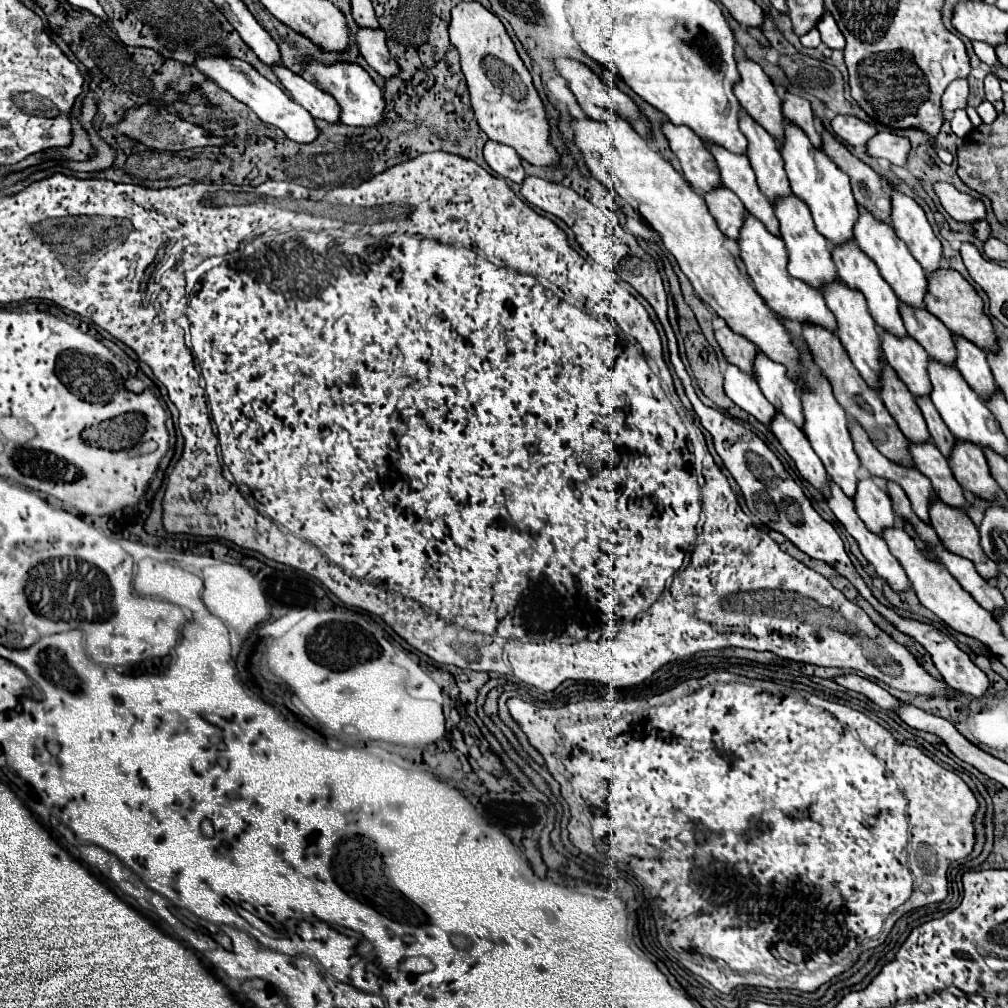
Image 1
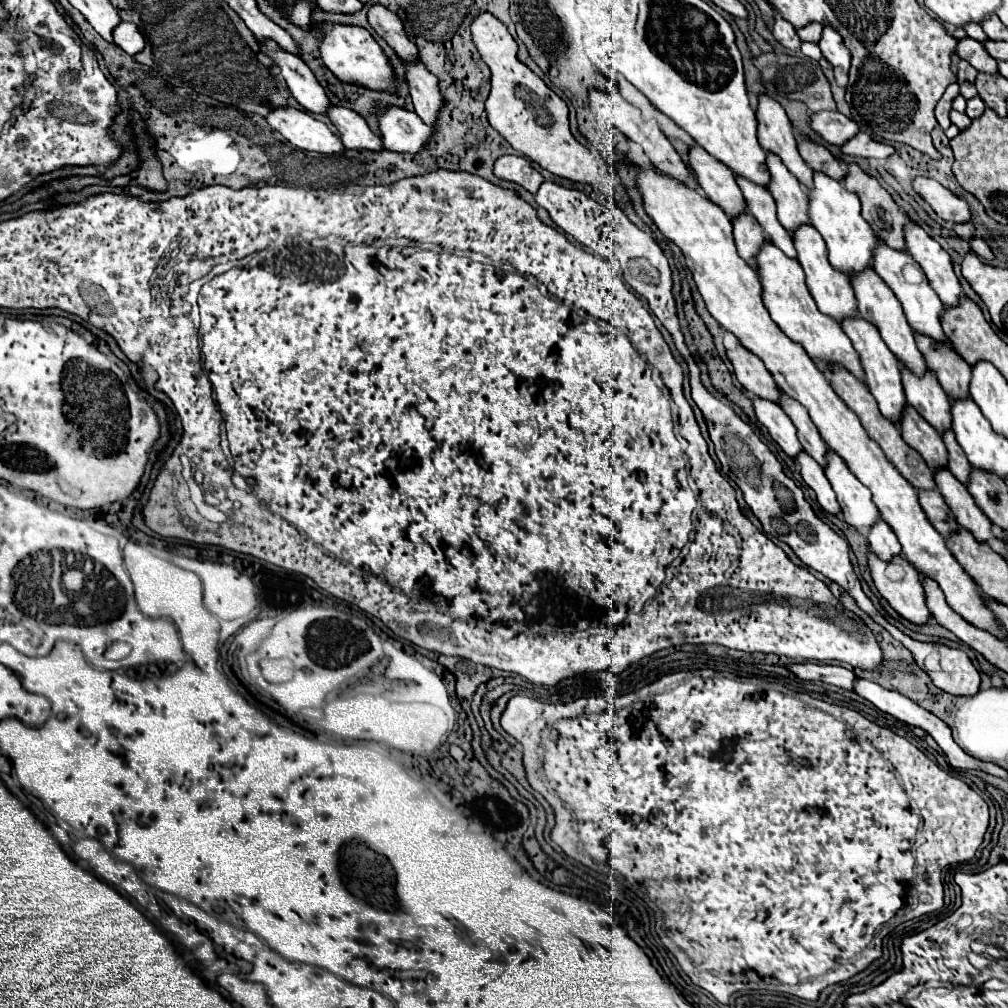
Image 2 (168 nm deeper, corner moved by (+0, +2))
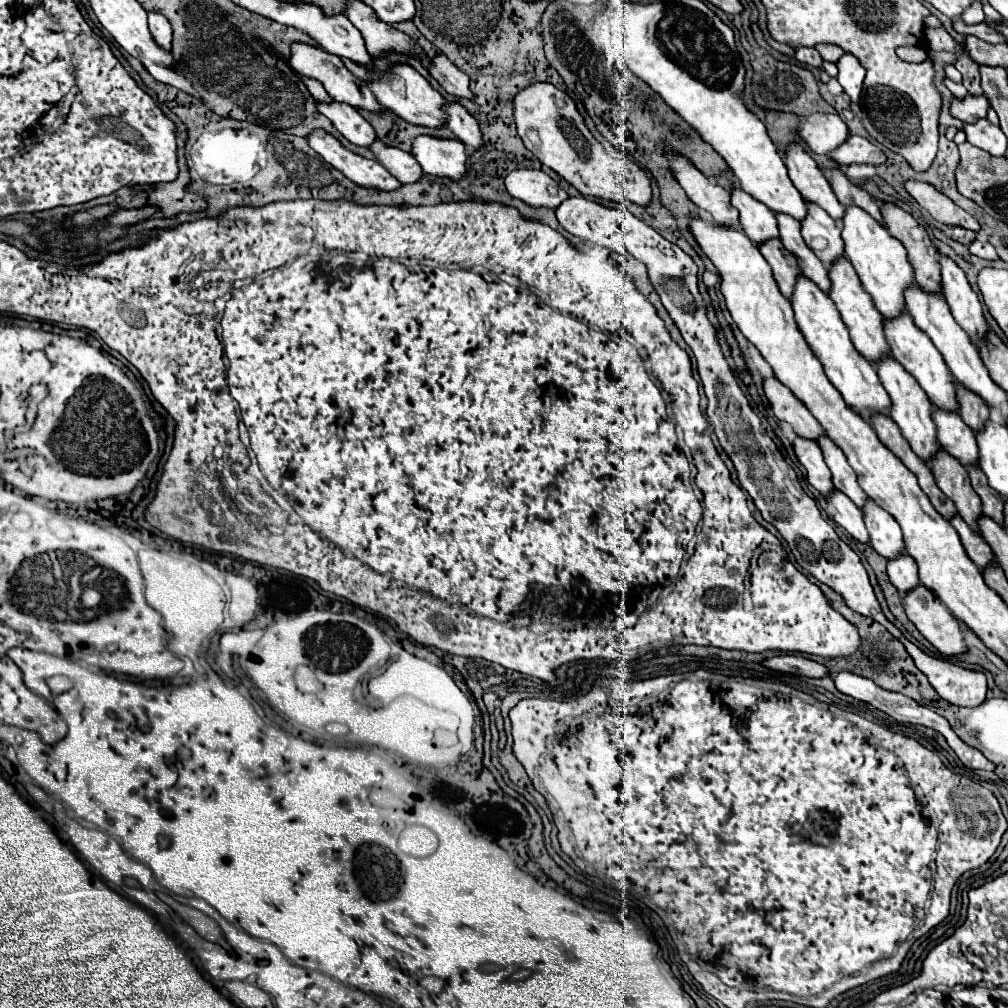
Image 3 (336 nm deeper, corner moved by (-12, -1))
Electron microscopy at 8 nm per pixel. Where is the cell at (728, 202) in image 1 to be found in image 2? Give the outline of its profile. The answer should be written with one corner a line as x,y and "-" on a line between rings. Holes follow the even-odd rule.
742,214
738,218
732,220
734,226
734,240
738,246
738,254
754,268
758,270
756,264
756,252
760,250
760,244
766,242
764,238
764,230
760,228
760,224
756,222
754,216
750,214

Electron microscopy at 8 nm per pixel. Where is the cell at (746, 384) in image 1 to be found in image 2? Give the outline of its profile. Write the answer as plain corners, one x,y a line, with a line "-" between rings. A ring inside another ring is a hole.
752,396
752,404
758,420
768,428
770,436
790,458
796,458
804,448
796,436
796,428
788,414
778,404
772,404
770,400
762,400
758,396

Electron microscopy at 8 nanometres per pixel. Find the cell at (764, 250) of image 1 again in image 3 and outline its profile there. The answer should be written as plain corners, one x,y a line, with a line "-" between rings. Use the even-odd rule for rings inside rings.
798,275
790,303
792,303
794,319
796,319
800,333
804,335
812,353
822,363
826,377
842,393
846,403
864,417
868,417
864,411
888,413
886,409
890,407
890,397
888,397
886,389
882,387
874,365
868,363
854,347
850,335
848,335
848,329
844,327
840,315
836,313
836,305
832,303
832,299
816,283
812,283
812,279
808,279
806,275

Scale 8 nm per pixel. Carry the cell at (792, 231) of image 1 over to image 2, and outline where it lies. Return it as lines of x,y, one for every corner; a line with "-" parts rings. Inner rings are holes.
802,226
796,230
794,238
794,246
798,250
798,262
804,268
806,274
806,284
808,290
812,294
812,298
818,304
818,310
830,318
834,318
836,322
842,322
846,318
854,318
856,316
856,298
854,298
854,290
850,284
848,276
842,276
840,272
836,272
830,264
828,264
828,248
822,240
822,236
816,232
816,228
812,226

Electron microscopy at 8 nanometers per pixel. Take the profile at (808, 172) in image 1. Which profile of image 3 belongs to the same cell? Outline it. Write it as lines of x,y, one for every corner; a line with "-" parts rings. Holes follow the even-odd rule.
846,207
842,217
842,241
844,241
844,255
856,269
864,291
872,297
876,309
884,317
896,317
904,307
904,289
912,285
914,271
906,259
906,251
902,243
898,243
890,231
878,223
870,213
862,211
860,207

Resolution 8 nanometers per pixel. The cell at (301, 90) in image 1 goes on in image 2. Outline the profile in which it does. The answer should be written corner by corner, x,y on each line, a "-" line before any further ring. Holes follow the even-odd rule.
332,106
328,110
328,118
340,130
340,138
348,150
370,150
370,152
384,150
380,136
376,136
366,124
366,120
354,110

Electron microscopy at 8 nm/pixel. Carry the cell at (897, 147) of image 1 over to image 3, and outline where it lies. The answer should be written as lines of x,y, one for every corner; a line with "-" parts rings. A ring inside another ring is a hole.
852,135
848,137
842,147
838,147
836,151
830,153
830,157
838,163
838,165
852,165
852,163
886,163
886,155
884,151
880,151
876,145
872,145
866,137
860,135

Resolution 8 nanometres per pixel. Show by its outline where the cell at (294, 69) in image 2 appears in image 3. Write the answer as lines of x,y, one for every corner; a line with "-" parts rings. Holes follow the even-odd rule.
316,101
316,109
326,115
332,125
354,145
362,145
362,147
370,147
372,139
376,139
376,133
372,129
372,125
348,103
338,103
338,101
330,101
330,103
320,103

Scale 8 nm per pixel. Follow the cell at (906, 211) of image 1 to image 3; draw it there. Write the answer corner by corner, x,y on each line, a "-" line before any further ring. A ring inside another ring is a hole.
940,255
938,263
942,273
942,295
956,323
968,333
972,343
978,345
988,331
978,295
972,291
964,271
948,255

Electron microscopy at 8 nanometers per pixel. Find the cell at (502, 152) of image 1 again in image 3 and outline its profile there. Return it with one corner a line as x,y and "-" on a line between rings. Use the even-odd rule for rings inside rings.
514,169
504,179
504,185
512,197
522,199
532,207
556,209
568,197
550,175
538,169

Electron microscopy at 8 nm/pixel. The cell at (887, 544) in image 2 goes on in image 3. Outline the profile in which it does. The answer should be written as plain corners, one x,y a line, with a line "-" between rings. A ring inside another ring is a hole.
900,553
888,561
888,577
900,593
908,593
912,587
920,585
916,561
908,553

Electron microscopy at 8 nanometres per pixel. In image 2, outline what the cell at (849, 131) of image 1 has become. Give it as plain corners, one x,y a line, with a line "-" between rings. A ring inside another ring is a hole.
826,110
810,116
810,128
822,140
834,146
842,146
858,132
858,126
854,120
850,120
848,116
840,112
826,112

